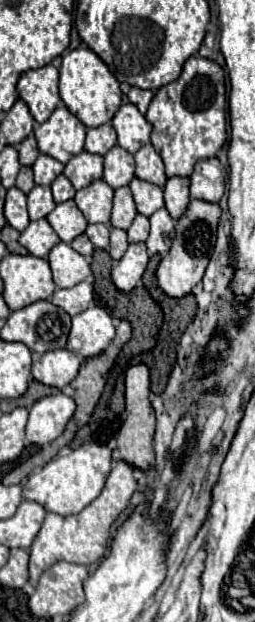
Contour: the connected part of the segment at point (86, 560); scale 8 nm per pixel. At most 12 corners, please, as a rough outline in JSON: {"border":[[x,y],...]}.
{"border":[[112,467],[100,497],[74,517],[48,513],[30,547],[30,583],[58,561],[106,553],[136,479]]}

